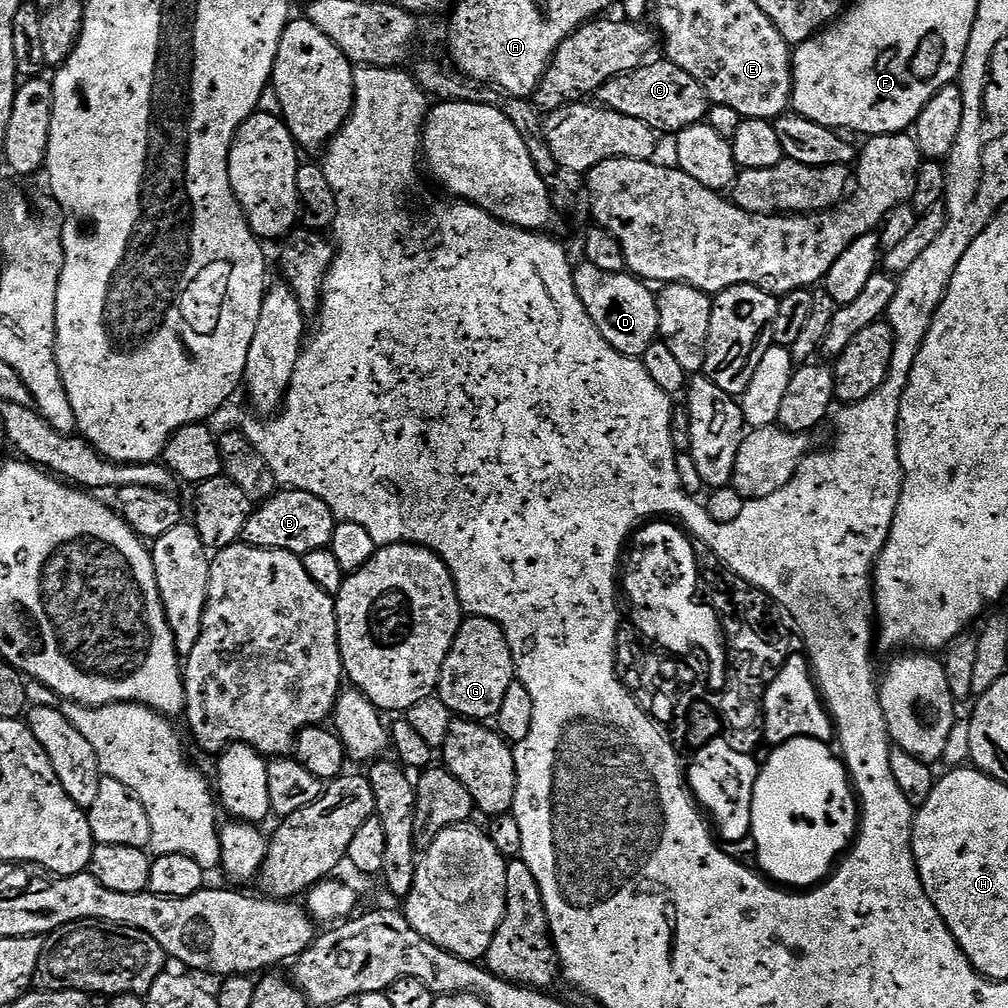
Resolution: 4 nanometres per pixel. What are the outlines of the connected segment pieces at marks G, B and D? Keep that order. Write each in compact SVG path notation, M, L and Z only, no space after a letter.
M468 616L461 619L460 629L450 646L446 662L442 662L442 674L438 695L457 717L491 721L498 714L512 684L517 683L516 659L512 657L510 642L498 622L488 617Z
M297 488L276 491L280 492L274 493L265 504L257 503L253 507L244 527L243 543L253 544L255 548L277 548L297 554L329 547L338 523L330 506L326 506L322 498Z
M587 262L577 263L574 271L578 296L582 298L582 304L586 306L594 326L598 326L602 338L606 338L606 342L622 354L643 357L645 350L657 343L660 336L657 293L651 292L648 289L651 287L639 276L627 271L607 272Z

